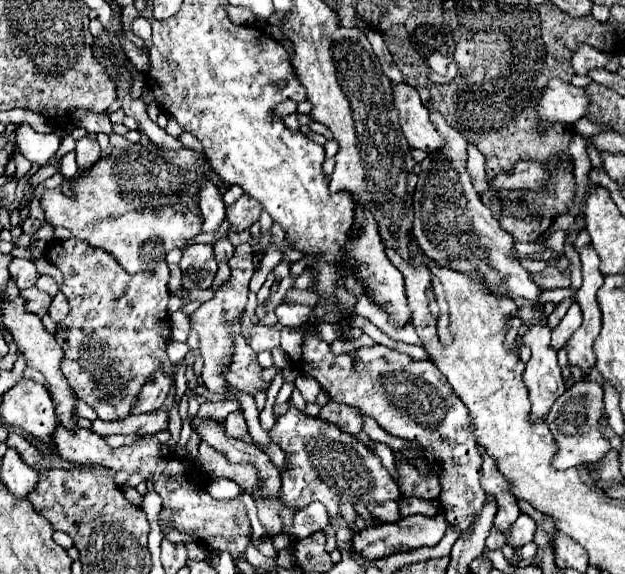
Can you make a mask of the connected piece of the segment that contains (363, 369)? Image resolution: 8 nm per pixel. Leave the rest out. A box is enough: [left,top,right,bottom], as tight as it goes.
[246,324,487,536]

